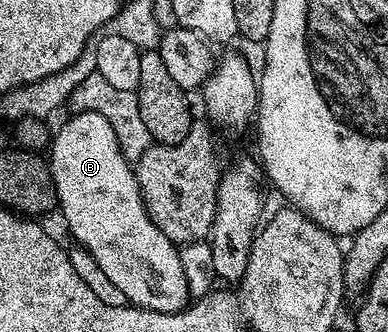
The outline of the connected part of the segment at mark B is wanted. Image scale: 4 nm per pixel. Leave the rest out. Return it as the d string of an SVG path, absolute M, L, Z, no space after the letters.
M80 110L72 115L60 130L54 131L49 147L49 165L58 213L63 213L63 222L68 232L76 238L75 242L92 254L101 271L125 294L130 305L138 306L140 310L176 314L189 302L185 268L181 268L179 259L180 247L170 242L161 228L153 224L143 203L132 163L121 152L121 144L117 144L113 124L109 124L105 116L88 110Z

